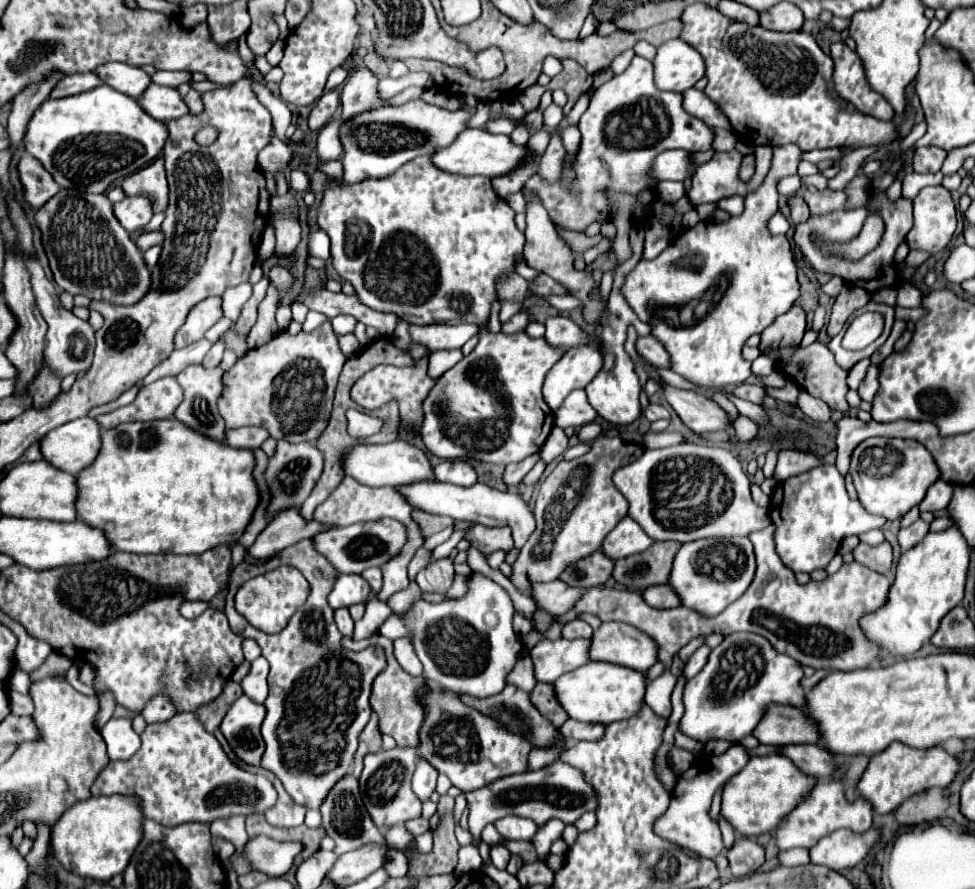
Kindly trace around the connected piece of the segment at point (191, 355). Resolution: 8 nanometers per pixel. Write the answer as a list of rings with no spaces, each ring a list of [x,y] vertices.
[[[201,339],[189,347],[183,347],[179,351],[173,351],[171,357],[167,357],[167,361],[161,361],[159,365],[155,365],[155,369],[151,369],[151,373],[143,379],[143,385],[149,385],[151,381],[157,381],[159,377],[167,377],[167,375],[177,375],[179,371],[183,371],[187,365],[195,365],[201,363],[205,353],[211,349],[211,341]]]

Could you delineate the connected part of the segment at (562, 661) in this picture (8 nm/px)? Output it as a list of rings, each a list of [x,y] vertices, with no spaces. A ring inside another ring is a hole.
[[[555,639],[539,641],[531,651],[535,679],[539,683],[553,683],[563,673],[577,669],[587,663],[587,645],[589,639]]]

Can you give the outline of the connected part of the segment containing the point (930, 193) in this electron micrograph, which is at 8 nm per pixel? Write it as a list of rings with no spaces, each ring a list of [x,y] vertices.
[[[923,187],[913,199],[915,225],[907,235],[911,249],[939,253],[951,241],[957,227],[957,209],[945,187]]]

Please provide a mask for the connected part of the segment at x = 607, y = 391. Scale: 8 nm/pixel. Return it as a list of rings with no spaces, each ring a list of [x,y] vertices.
[[[631,259],[625,261],[623,265],[617,267],[615,271],[615,281],[613,281],[613,289],[611,289],[611,295],[609,295],[609,301],[607,301],[607,317],[603,321],[603,331],[601,331],[601,337],[599,337],[599,351],[603,355],[603,369],[593,377],[593,381],[585,387],[585,393],[587,393],[587,399],[591,403],[591,407],[603,417],[607,419],[609,423],[615,423],[615,425],[629,425],[633,423],[635,419],[639,419],[641,415],[641,407],[639,407],[639,395],[641,395],[641,383],[639,383],[639,377],[635,373],[635,365],[631,361],[631,357],[625,353],[623,349],[623,343],[627,339],[627,327],[633,325],[639,336],[646,336],[651,333],[651,326],[647,323],[643,323],[638,317],[631,311],[631,307],[627,305],[623,293],[621,293],[621,287],[623,287],[623,281],[629,273],[629,269],[633,269],[637,263],[633,263]]]

